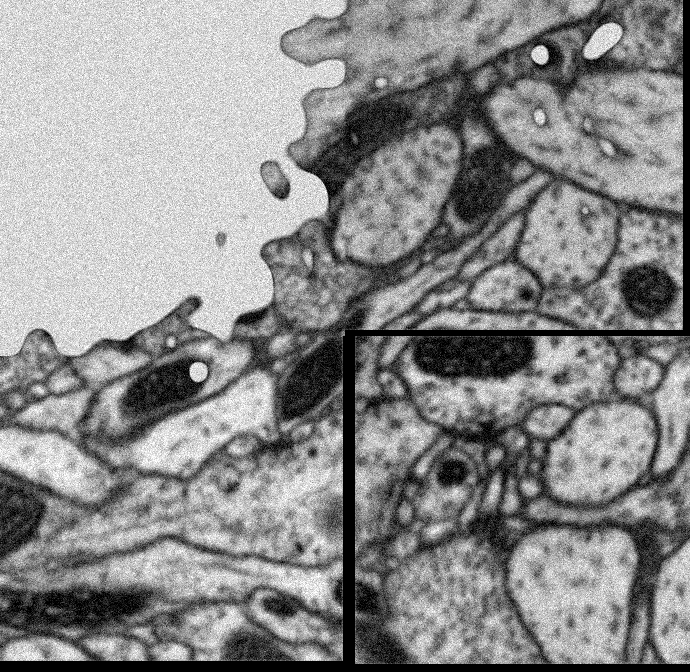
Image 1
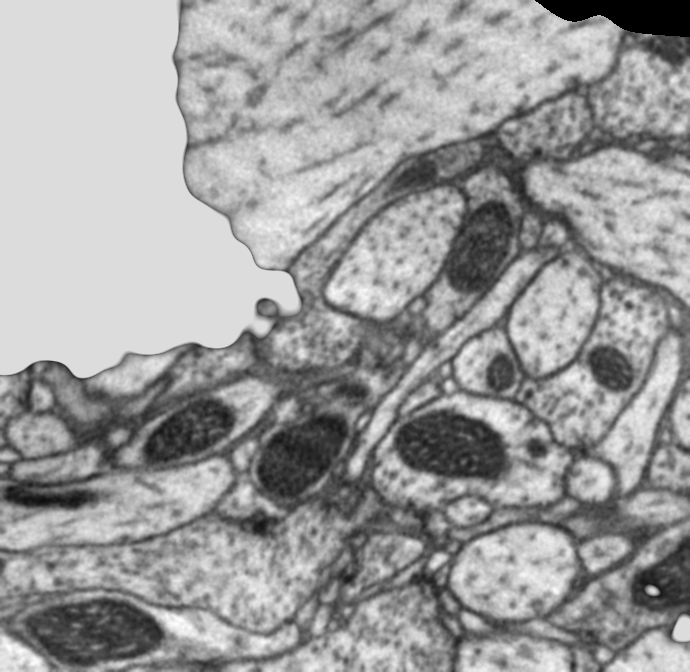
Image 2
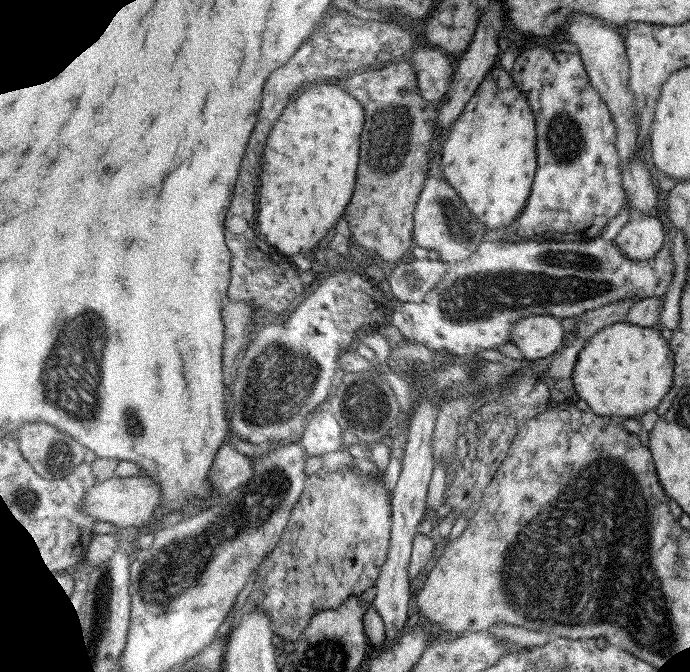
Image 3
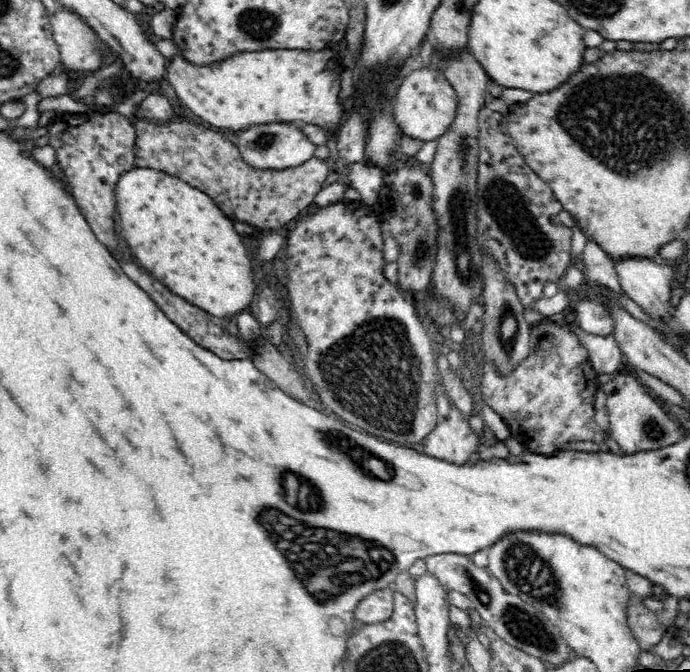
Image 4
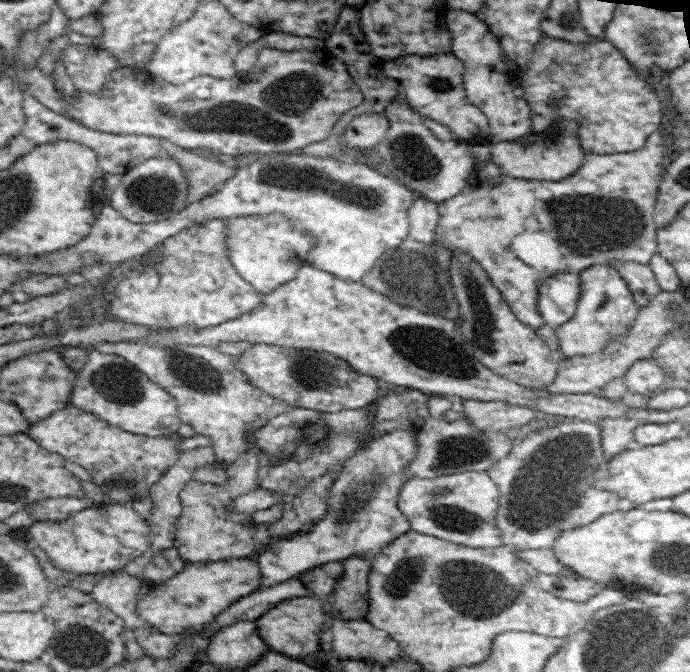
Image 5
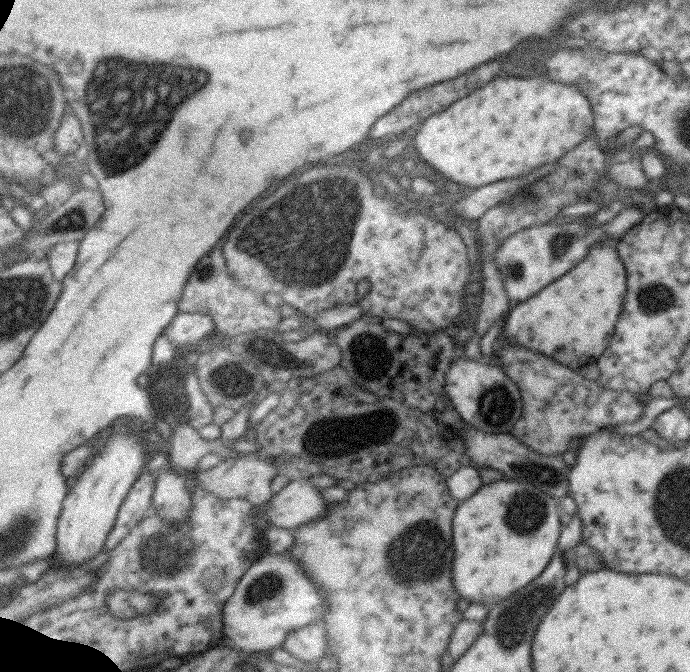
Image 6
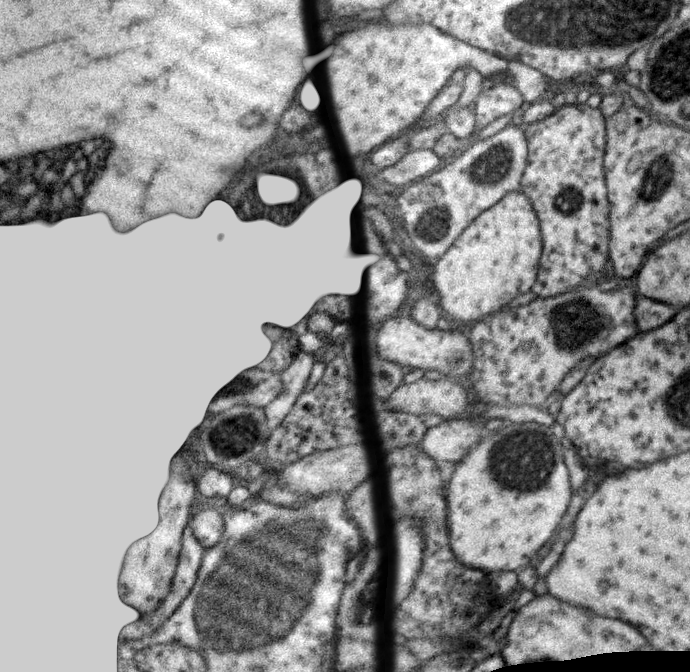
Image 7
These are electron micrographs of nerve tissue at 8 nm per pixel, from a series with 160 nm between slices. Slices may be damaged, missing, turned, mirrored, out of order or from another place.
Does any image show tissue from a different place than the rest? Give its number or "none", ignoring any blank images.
5

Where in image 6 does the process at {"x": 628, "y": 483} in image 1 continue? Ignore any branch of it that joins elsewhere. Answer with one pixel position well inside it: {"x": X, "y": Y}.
{"x": 504, "y": 535}

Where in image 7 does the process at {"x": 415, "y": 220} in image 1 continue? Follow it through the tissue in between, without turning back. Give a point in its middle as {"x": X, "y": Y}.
{"x": 372, "y": 84}

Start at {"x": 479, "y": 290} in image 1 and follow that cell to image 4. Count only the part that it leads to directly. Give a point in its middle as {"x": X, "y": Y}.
{"x": 272, "y": 144}

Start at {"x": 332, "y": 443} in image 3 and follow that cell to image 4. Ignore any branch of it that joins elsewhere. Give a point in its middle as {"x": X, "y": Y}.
{"x": 457, "y": 392}

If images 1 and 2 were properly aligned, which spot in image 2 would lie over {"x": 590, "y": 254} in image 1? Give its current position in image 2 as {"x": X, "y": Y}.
{"x": 568, "y": 340}

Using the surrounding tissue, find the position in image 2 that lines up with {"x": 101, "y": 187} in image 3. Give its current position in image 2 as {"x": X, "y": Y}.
{"x": 196, "y": 144}

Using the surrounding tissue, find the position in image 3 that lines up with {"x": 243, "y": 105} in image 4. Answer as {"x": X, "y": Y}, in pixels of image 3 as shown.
{"x": 468, "y": 155}

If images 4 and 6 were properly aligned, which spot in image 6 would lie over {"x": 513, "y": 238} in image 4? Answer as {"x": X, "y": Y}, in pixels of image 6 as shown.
{"x": 337, "y": 426}

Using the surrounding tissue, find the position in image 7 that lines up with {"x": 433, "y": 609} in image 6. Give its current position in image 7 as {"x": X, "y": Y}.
{"x": 465, "y": 574}

